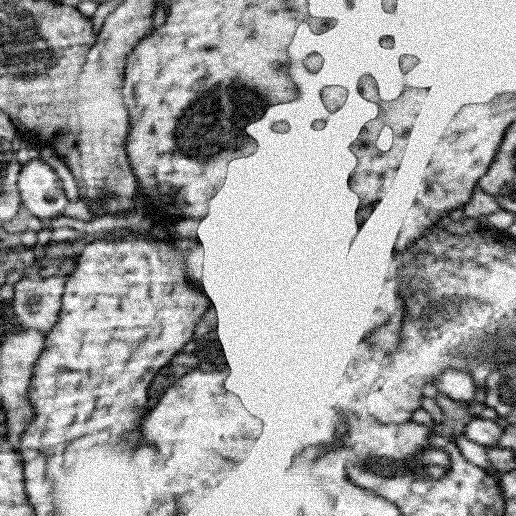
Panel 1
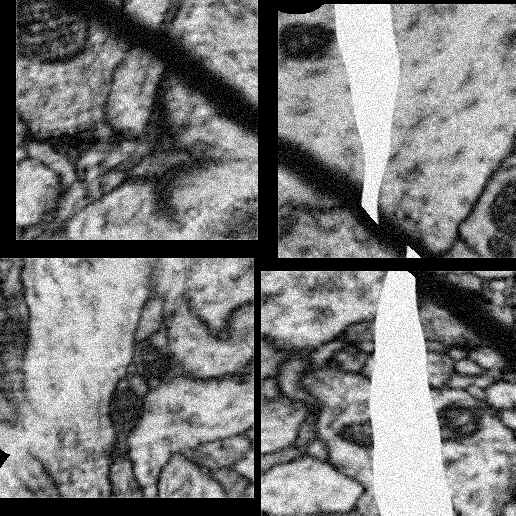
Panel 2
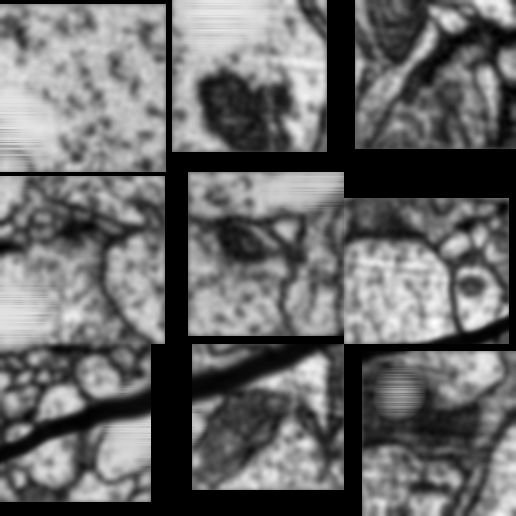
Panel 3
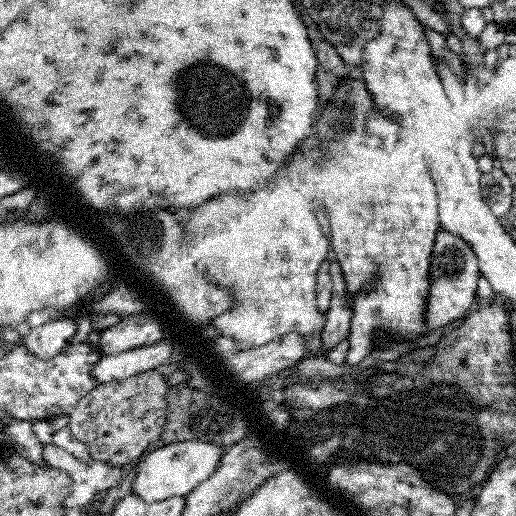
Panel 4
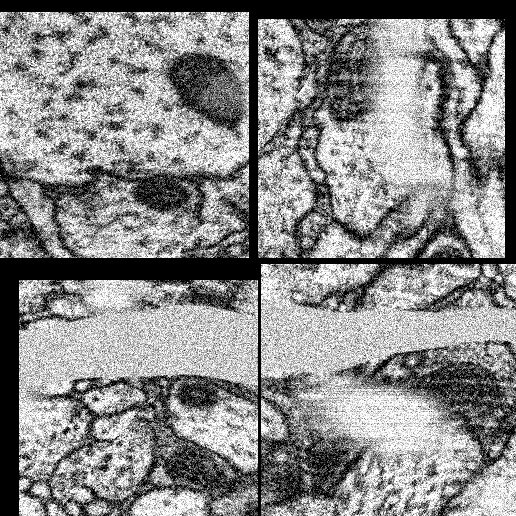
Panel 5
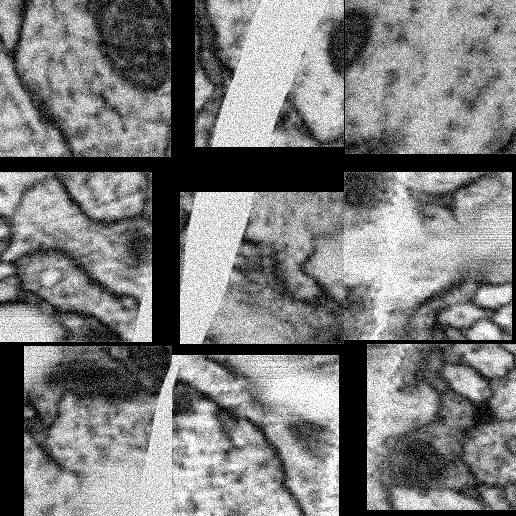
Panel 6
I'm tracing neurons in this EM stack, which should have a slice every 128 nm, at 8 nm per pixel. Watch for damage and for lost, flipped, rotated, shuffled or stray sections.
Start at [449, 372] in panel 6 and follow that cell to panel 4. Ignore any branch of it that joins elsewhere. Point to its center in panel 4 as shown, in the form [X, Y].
[110, 368]

